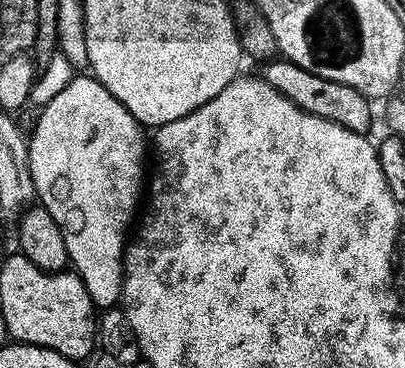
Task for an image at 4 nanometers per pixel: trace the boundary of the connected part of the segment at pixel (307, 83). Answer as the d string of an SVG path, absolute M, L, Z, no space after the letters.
M276 57L264 64L263 77L271 89L283 93L287 101L291 101L299 109L311 113L315 117L323 117L335 125L343 125L343 129L351 129L355 133L368 136L369 126L373 123L374 104L367 96L353 88L351 85L340 84L339 81L328 80L325 77L316 76L299 65L292 63L290 59Z

